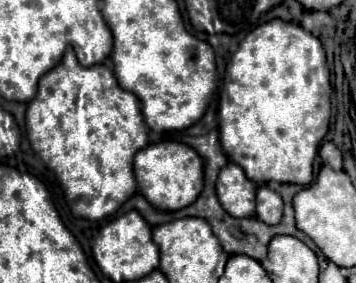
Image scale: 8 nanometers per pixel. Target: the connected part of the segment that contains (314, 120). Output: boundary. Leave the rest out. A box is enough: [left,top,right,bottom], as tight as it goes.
[220,20,330,186]

